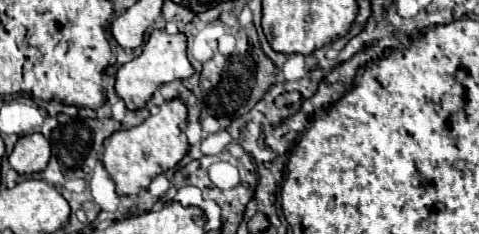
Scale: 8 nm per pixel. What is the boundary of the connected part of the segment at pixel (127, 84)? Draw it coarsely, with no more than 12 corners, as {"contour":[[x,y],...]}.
{"contour":[[150,33],[142,53],[116,71],[126,109],[160,85],[188,79],[186,37]]}

